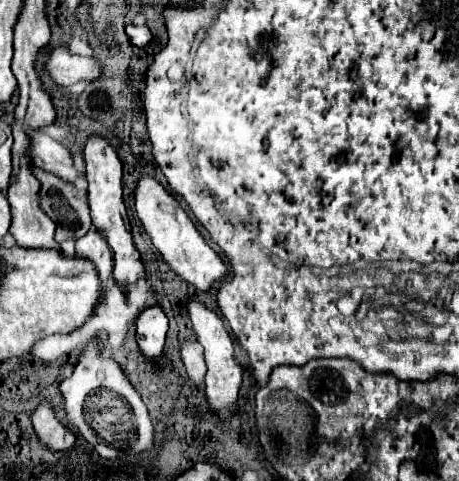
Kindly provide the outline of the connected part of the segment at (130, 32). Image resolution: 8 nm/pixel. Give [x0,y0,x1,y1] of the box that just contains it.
[125,26,151,48]

